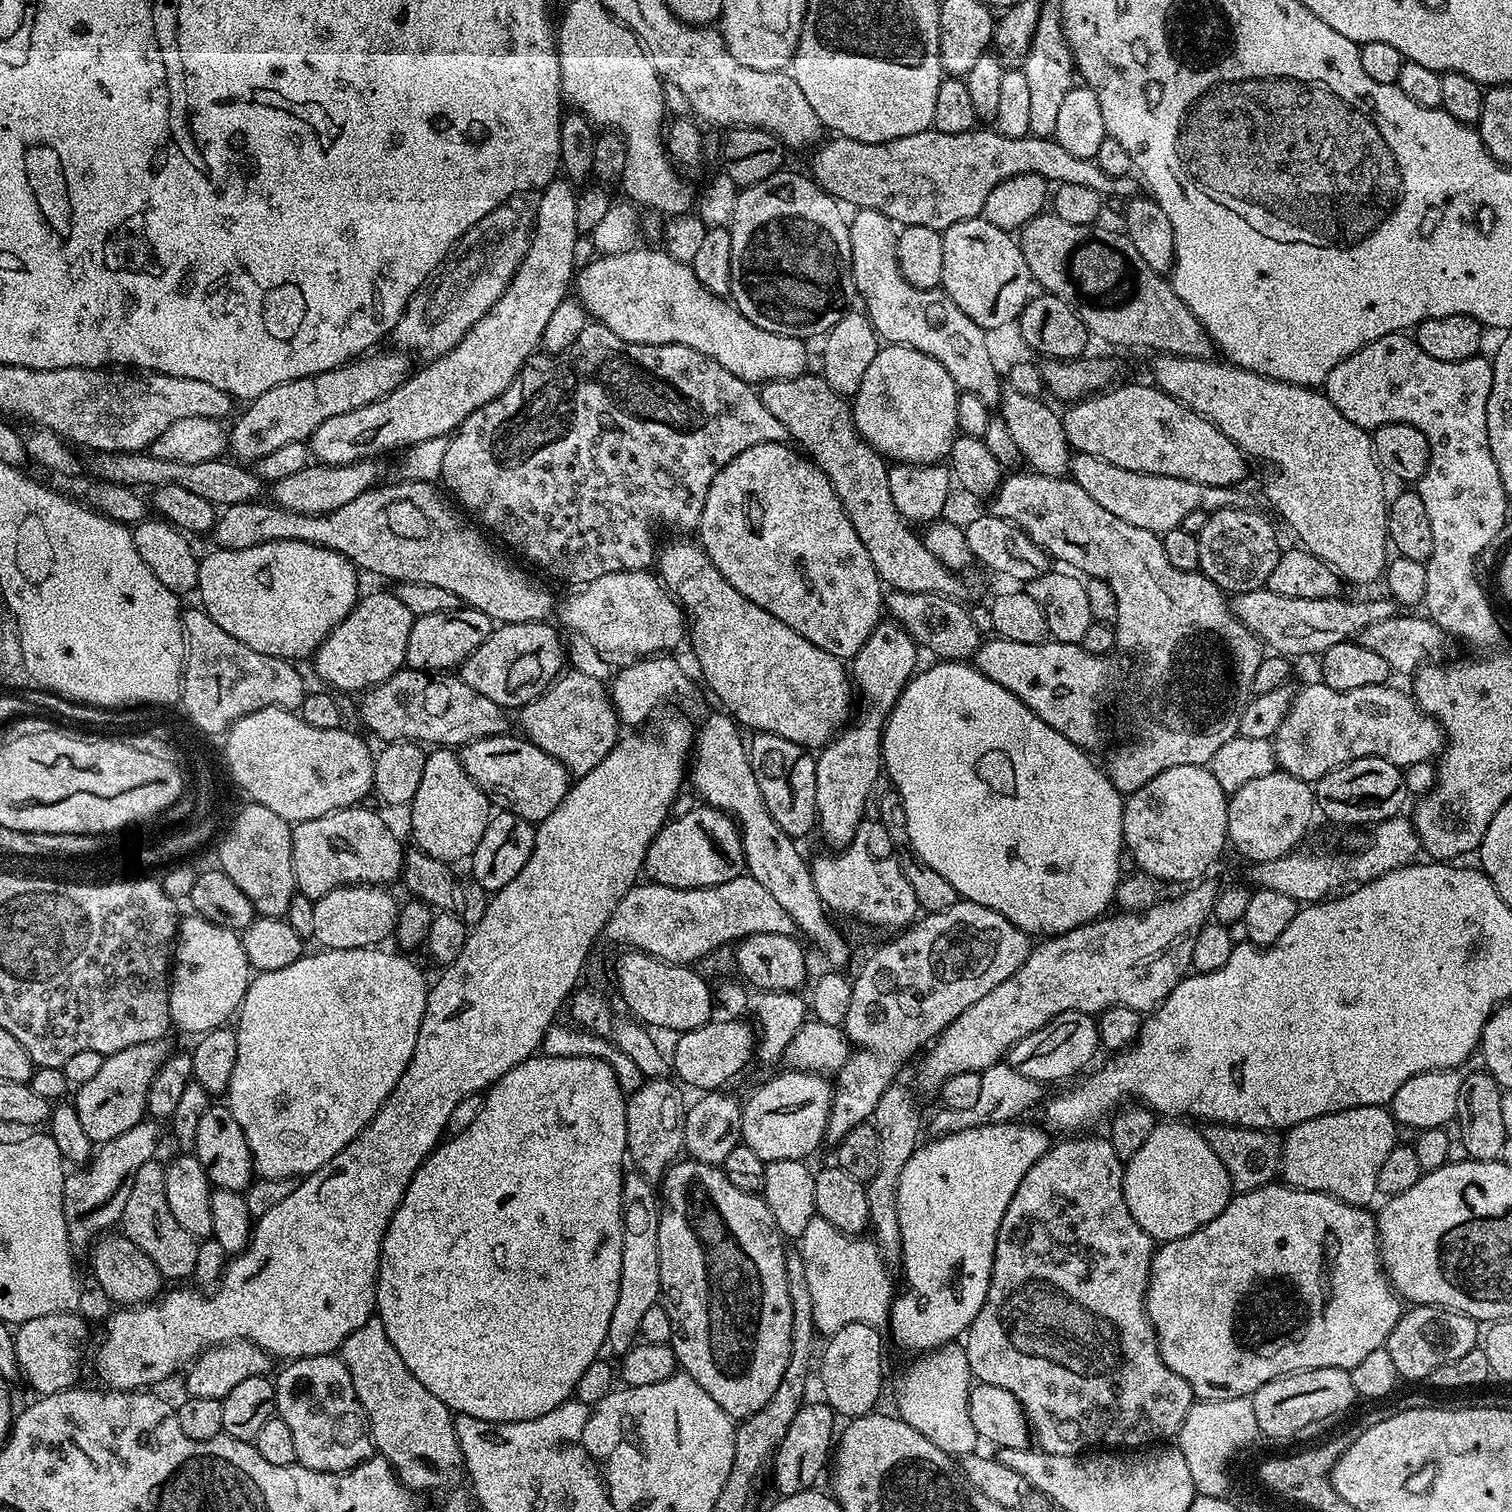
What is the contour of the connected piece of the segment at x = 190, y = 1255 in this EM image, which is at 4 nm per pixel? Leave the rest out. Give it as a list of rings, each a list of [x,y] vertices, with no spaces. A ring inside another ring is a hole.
[[[153,1158],[146,1162],[134,1174],[134,1186],[130,1186],[130,1198],[126,1198],[126,1210],[122,1210],[120,1224],[122,1234],[154,1266],[158,1266],[161,1276],[168,1282],[184,1282],[193,1275],[195,1263],[198,1259],[198,1240],[186,1230],[182,1230],[182,1225],[174,1219],[174,1213],[170,1210],[170,1205],[166,1203],[166,1174],[165,1165],[159,1164],[159,1159]]]

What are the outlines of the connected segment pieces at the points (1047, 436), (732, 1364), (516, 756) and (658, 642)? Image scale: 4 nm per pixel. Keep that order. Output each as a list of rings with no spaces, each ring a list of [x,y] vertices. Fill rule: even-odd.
[[[1008,390],[1000,397],[998,418],[1006,422],[1006,430],[1010,430],[1010,438],[1014,438],[1014,446],[1018,446],[1020,460],[1031,471],[1043,476],[1069,475],[1074,450],[1068,445],[1064,422],[1059,411],[1055,412],[1038,396],[1018,394]]]
[[[680,1158],[673,1162],[662,1177],[662,1203],[660,1205],[660,1221],[658,1222],[658,1270],[660,1271],[660,1300],[666,1314],[670,1314],[672,1338],[670,1347],[676,1355],[676,1363],[726,1414],[733,1418],[745,1418],[762,1410],[774,1392],[778,1390],[786,1373],[787,1363],[791,1358],[791,1300],[787,1288],[787,1262],[785,1260],[786,1247],[780,1232],[776,1229],[774,1214],[766,1206],[763,1195],[746,1190],[738,1190],[726,1178],[723,1167],[715,1164],[703,1164],[691,1158]]]
[[[501,734],[478,738],[463,745],[458,755],[466,774],[488,795],[497,809],[512,812],[523,820],[539,822],[554,814],[554,806],[566,798],[570,774],[546,750],[519,735]]]
[[[645,570],[642,572],[615,572],[614,574],[602,574],[602,578],[594,578],[589,584],[577,587],[573,596],[568,596],[564,600],[564,605],[559,605],[558,616],[560,612],[560,620],[568,628],[573,628],[602,659],[608,664],[616,664],[615,666],[627,666],[629,664],[637,664],[640,660],[647,660],[651,656],[659,656],[661,654],[671,653],[671,648],[676,648],[680,643],[686,640],[686,617],[683,608],[680,607],[675,596],[664,587],[663,580],[655,571]]]

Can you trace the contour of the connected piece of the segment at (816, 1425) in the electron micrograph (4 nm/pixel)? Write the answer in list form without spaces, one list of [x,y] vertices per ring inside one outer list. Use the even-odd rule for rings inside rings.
[[[804,1402],[794,1414],[785,1437],[782,1438],[775,1450],[774,1459],[770,1464],[772,1480],[776,1483],[780,1496],[789,1496],[799,1492],[807,1492],[820,1475],[825,1475],[830,1464],[830,1457],[834,1452],[834,1433],[837,1431],[838,1417],[832,1407],[823,1402],[810,1404]],[[832,1431],[833,1436],[832,1436]]]

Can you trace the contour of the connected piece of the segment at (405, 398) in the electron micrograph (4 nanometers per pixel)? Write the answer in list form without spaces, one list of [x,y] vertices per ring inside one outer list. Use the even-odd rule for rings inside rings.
[[[553,178],[544,185],[539,193],[540,201],[536,204],[536,229],[531,229],[528,253],[522,258],[502,298],[498,298],[498,302],[490,306],[488,313],[478,318],[474,326],[470,326],[458,346],[436,360],[427,361],[421,372],[413,371],[393,392],[386,394],[381,400],[370,402],[370,406],[350,410],[350,414],[338,414],[315,428],[310,437],[310,452],[319,463],[353,464],[359,460],[380,458],[383,452],[392,452],[395,448],[404,450],[430,438],[448,436],[455,433],[461,422],[474,414],[474,410],[498,398],[498,394],[502,394],[502,390],[506,390],[506,386],[514,382],[524,363],[531,360],[541,347],[550,314],[554,314],[558,302],[562,302],[570,292],[570,285],[578,268],[575,258],[575,244],[580,236],[575,225],[577,193],[572,181],[567,178]]]

